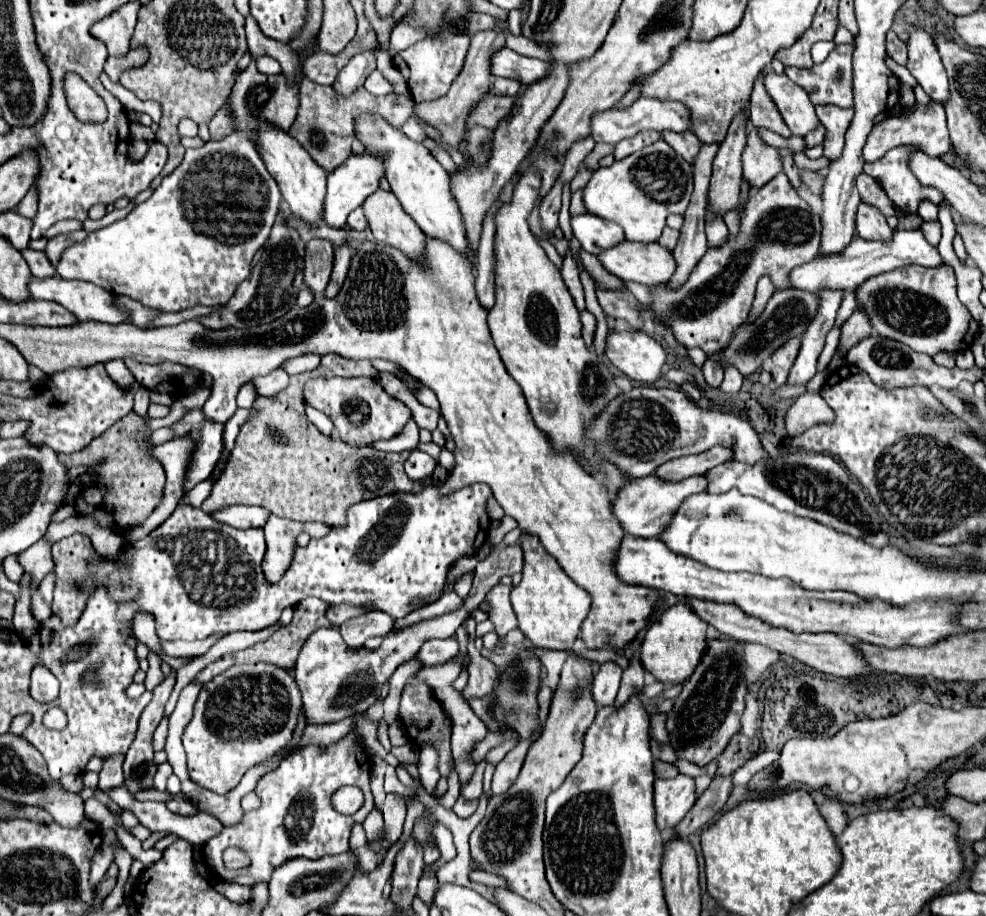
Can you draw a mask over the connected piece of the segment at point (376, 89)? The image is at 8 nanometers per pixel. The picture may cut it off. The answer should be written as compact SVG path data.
M374 70L368 78L366 78L366 90L368 92L372 92L372 94L376 94L376 96L384 96L384 94L390 94L392 92L392 84L378 72L378 70Z

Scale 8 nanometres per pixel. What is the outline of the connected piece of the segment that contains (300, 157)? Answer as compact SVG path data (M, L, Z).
M272 124L260 126L256 148L258 148L268 172L278 182L278 188L282 192L282 198L288 202L290 212L312 228L312 236L328 240L334 248L350 246L350 236L344 232L344 228L334 230L322 218L324 196L326 196L326 172L320 166L316 166L316 162L312 162L312 158L308 158L308 152L304 152L304 148L300 148L300 144L296 144L296 140L292 140L292 136L288 136L286 132L282 132L280 128L276 128Z

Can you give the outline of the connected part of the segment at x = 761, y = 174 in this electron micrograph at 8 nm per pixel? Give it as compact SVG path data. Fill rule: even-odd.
M748 128L748 142L742 152L742 176L748 182L750 190L762 188L776 172L780 172L780 156L778 150L764 144L758 136L756 128Z

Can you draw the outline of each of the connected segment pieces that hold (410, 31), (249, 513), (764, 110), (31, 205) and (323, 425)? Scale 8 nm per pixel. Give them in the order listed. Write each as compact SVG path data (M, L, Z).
M404 20L404 22L401 22L394 27L390 37L388 52L394 57L398 52L408 48L425 37L425 31L414 30L414 28L409 26L408 22Z
M234 506L212 514L214 520L236 528L262 528L268 522L268 510L258 506Z
M762 76L756 80L754 90L752 90L752 100L750 100L750 120L754 122L762 122L764 128L776 132L785 138L792 136L792 132L788 130L788 126L784 124L780 112L776 110L774 102L770 100L766 88L764 88L764 80Z
M30 188L30 192L24 196L24 200L16 206L18 214L20 216L26 216L26 218L34 218L36 214L36 208L38 208L38 200L36 200L36 192L34 188Z
M304 400L304 406L306 406L306 416L308 416L308 420L310 420L316 428L320 428L320 432L324 432L326 436L330 436L332 430L334 430L334 424L330 422L330 418L328 418L326 414L322 414L320 410L312 408L306 400Z

